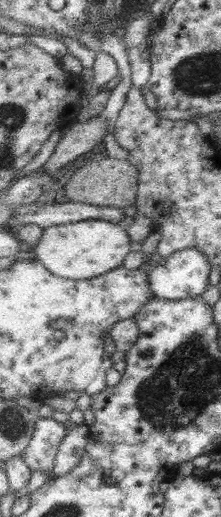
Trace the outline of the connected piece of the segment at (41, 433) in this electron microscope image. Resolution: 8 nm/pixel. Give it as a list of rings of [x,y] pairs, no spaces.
[[[52,416],[39,417],[36,420],[33,438],[26,450],[22,452],[22,460],[32,471],[54,474],[57,453],[68,431],[67,426]]]

